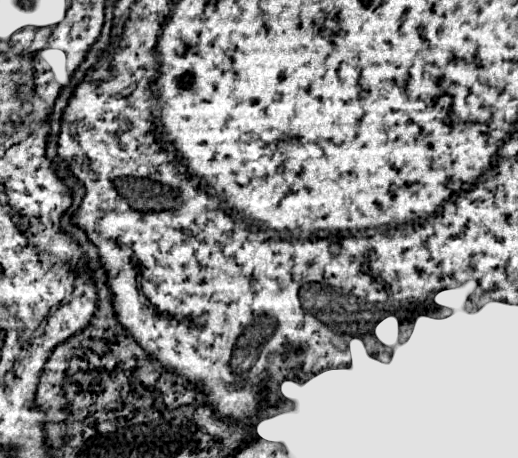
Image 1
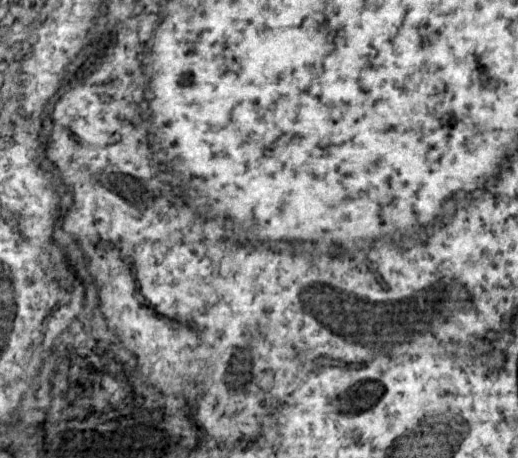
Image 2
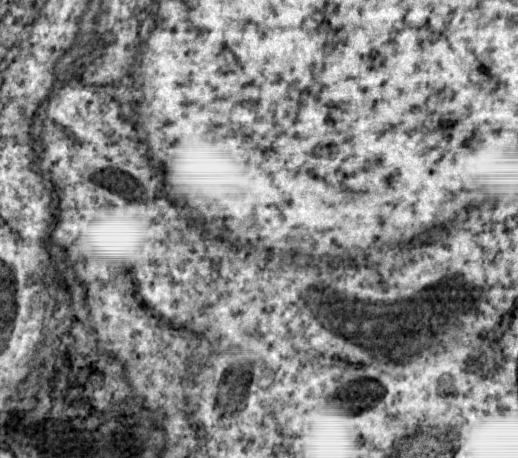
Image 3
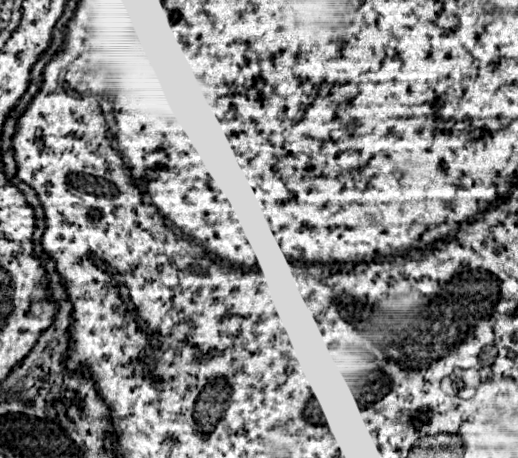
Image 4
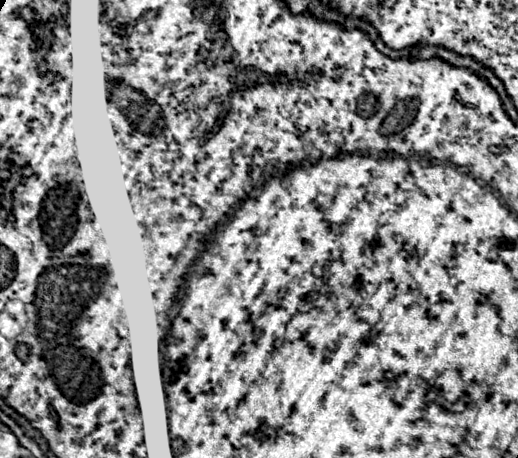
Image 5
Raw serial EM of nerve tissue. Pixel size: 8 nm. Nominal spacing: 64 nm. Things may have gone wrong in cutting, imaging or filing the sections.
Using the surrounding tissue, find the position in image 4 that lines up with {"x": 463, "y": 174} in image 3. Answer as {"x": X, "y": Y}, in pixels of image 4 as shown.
{"x": 473, "y": 169}

